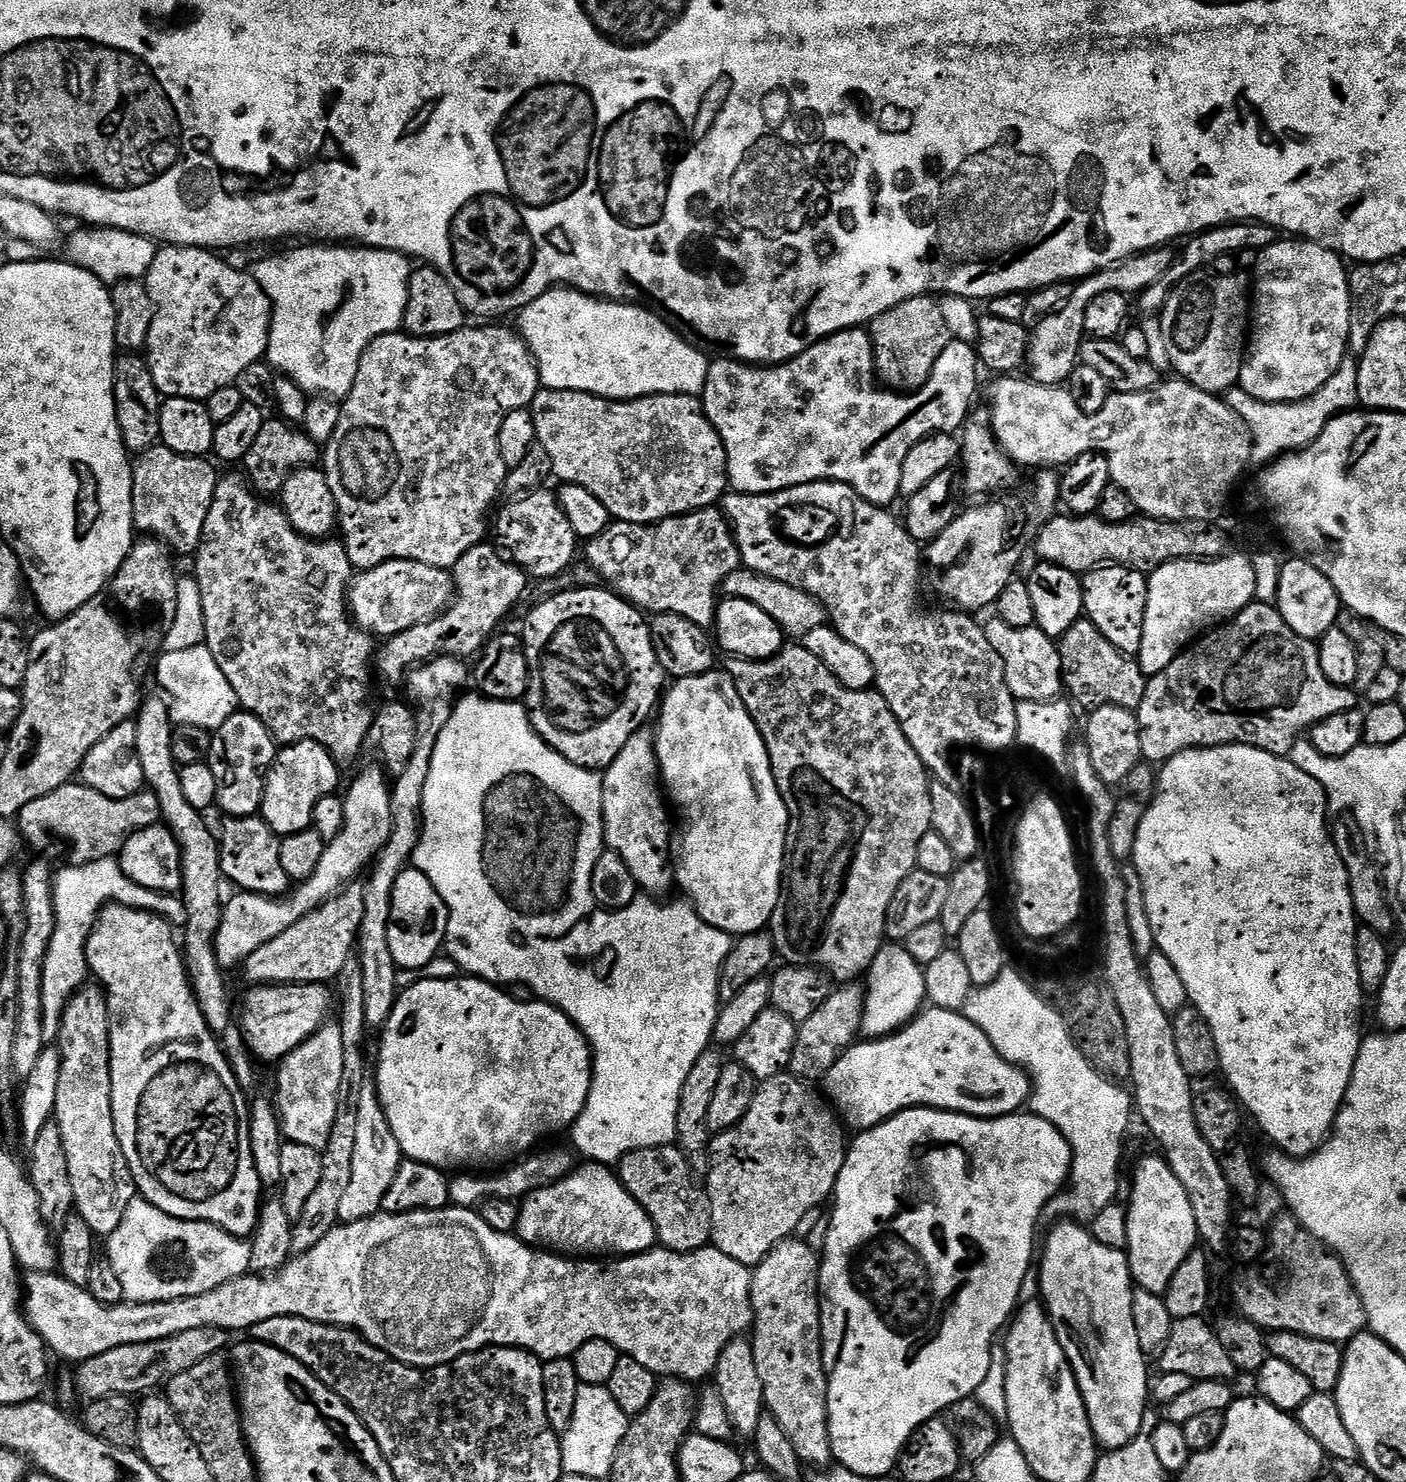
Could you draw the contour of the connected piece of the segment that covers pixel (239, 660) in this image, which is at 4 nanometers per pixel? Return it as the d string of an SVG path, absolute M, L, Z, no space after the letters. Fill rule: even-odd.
M224 475L217 479L214 498L210 502L210 514L206 514L206 526L202 530L200 547L194 553L194 561L196 560L194 578L202 594L202 614L206 618L204 643L208 645L210 654L214 654L214 662L222 666L222 674L226 674L230 686L234 686L237 705L243 711L257 716L266 726L266 730L270 730L277 745L287 746L303 740L313 740L336 759L337 765L352 764L359 758L360 751L365 751L368 732L372 728L374 708L368 705L368 699L372 696L371 672L372 668L374 672L374 657L378 652L378 644L371 632L364 632L350 619L348 590L354 579L354 569L348 552L339 539L310 540L298 530L294 530L279 503L267 504L264 501L267 499L261 498L243 479L241 480L236 476Z

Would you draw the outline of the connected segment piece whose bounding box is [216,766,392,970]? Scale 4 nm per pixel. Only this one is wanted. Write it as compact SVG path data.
M380 766L366 769L349 786L348 793L343 793L342 799L344 802L344 826L338 834L338 838L327 841L322 862L318 862L318 870L309 880L297 883L283 898L259 896L253 892L240 892L232 901L224 904L222 922L218 926L216 935L216 957L221 969L229 970L228 968L234 967L235 964L236 967L243 965L244 960L250 954L254 954L254 950L258 950L258 946L266 946L266 942L270 942L270 938L278 938L278 934L282 934L282 930L290 930L290 926L294 926L294 922L298 922L303 916L310 914L318 906L322 906L331 896L337 895L345 886L353 883L359 877L356 875L364 867L367 869L379 856L392 833L392 789L389 773Z

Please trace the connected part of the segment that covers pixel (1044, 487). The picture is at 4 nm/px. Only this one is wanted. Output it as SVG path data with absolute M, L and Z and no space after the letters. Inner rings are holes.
M1037 471L1032 489L1017 500L992 498L989 504L965 507L959 518L927 545L926 572L932 575L932 588L942 599L952 600L953 609L969 614L976 614L979 608L991 609L1017 575L1024 543L1039 536L1040 529L1052 521L1061 507L1061 477L1052 472L1055 471Z

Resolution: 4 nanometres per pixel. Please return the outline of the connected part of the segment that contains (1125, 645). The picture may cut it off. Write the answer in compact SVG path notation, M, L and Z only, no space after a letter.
M1105 566L1095 568L1092 572L1087 573L1082 580L1084 586L1084 611L1087 619L1094 622L1094 626L1098 626L1098 630L1102 630L1102 634L1106 634L1106 638L1110 638L1110 642L1114 642L1114 646L1118 646L1118 650L1129 654L1139 653L1142 646L1142 636L1144 634L1144 615L1146 614L1146 606L1148 605L1148 576L1143 572L1137 572L1135 568L1125 568L1123 566Z

